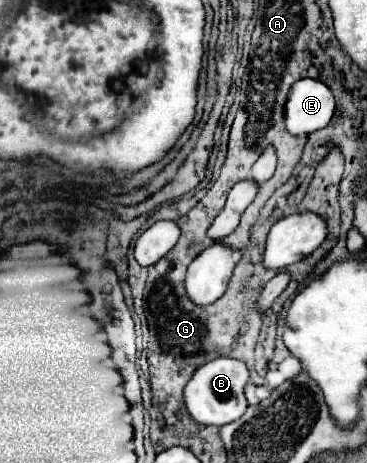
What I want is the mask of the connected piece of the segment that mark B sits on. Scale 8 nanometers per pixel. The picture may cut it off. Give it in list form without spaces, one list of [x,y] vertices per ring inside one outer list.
[[[216,358],[212,362],[206,362],[194,372],[194,376],[184,388],[184,400],[190,416],[200,424],[214,424],[214,426],[224,426],[238,420],[248,408],[244,398],[244,386],[248,384],[248,378],[250,378],[248,368],[240,360]]]

